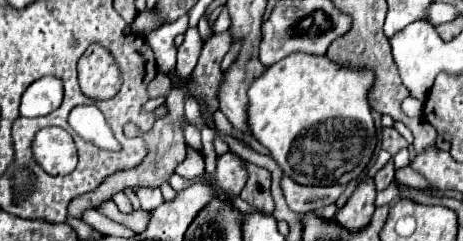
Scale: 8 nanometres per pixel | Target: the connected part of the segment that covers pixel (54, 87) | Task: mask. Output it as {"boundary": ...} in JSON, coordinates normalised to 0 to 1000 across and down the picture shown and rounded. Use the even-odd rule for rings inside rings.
{"boundary":[[[93,315],[71,340],[45,398],[45,481],[102,481],[132,440],[136,340],[119,315]]]}

